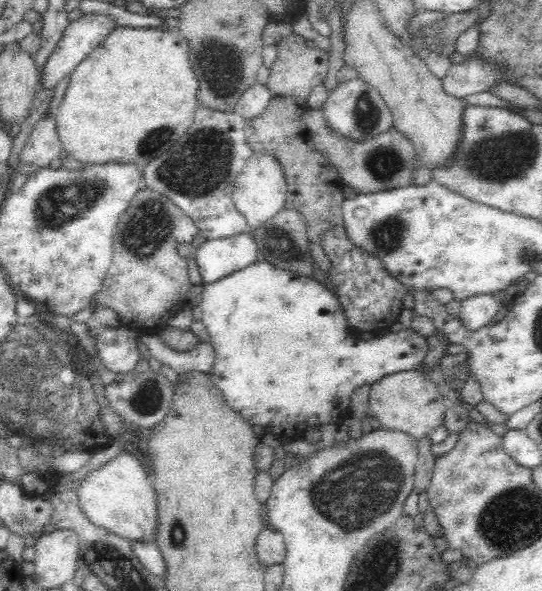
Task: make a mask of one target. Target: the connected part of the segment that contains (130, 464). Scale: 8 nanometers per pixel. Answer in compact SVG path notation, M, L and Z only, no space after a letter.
M127 450L90 470L77 488L81 510L95 525L125 539L153 540L156 531L156 496L152 476Z

